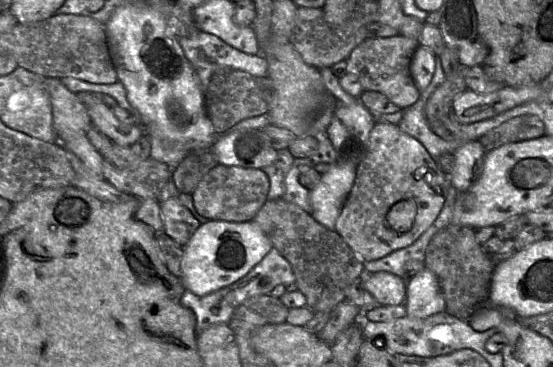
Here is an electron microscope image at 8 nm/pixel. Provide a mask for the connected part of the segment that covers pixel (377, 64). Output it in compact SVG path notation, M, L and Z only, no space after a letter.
M397 34L392 37L368 37L357 45L348 58L347 71L357 76L364 91L385 94L400 110L404 110L420 97L411 75L411 63L419 41Z

